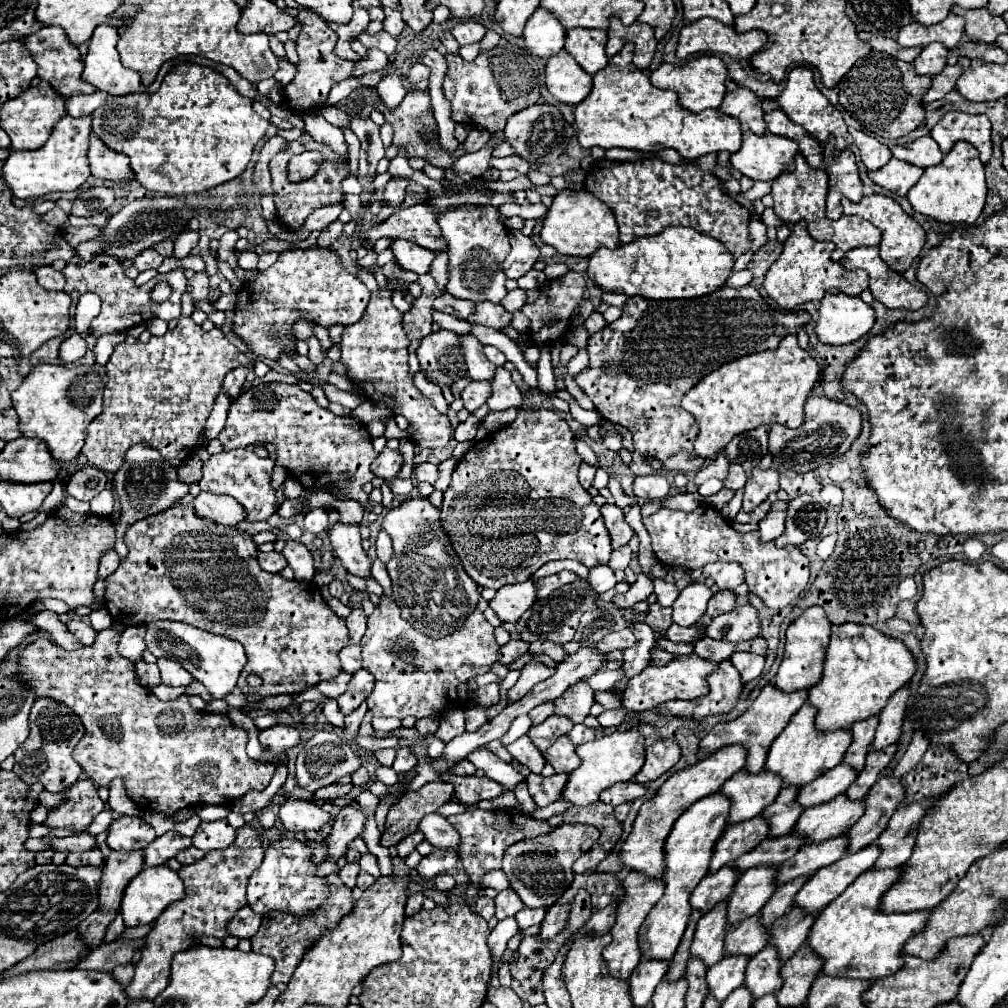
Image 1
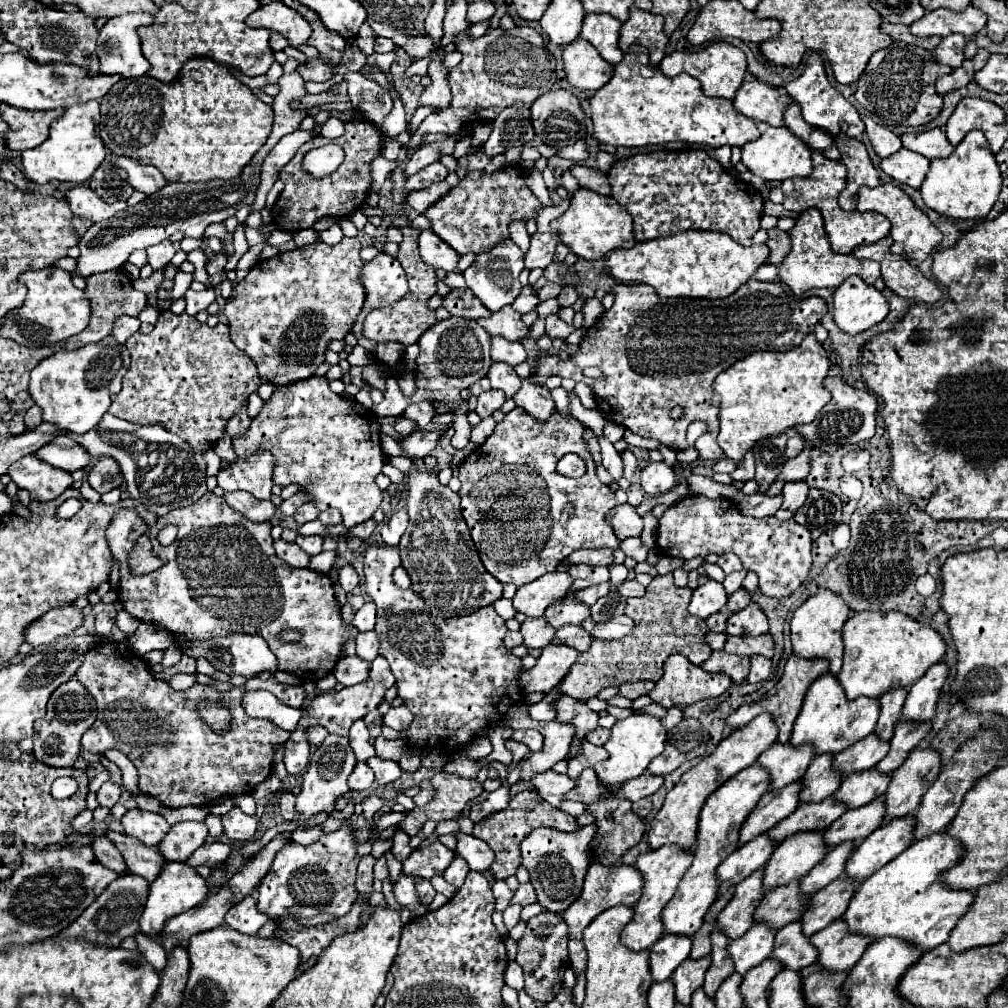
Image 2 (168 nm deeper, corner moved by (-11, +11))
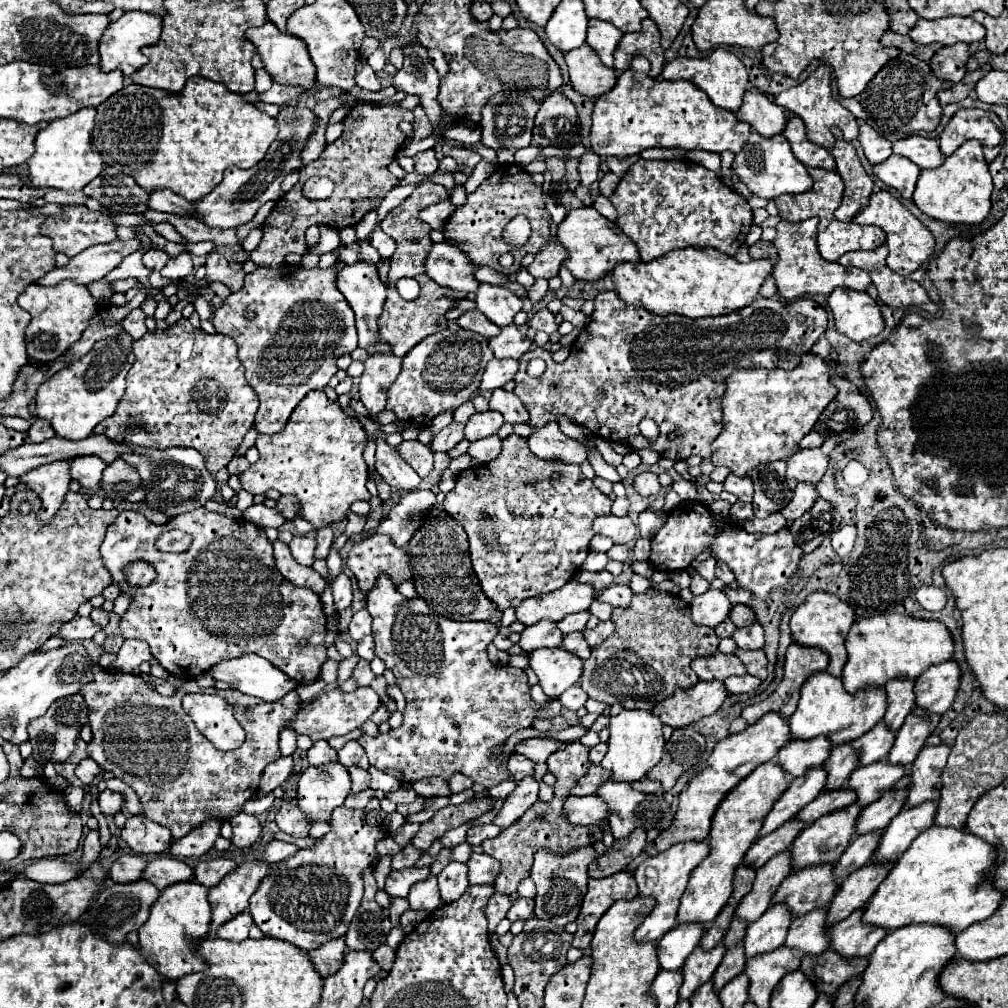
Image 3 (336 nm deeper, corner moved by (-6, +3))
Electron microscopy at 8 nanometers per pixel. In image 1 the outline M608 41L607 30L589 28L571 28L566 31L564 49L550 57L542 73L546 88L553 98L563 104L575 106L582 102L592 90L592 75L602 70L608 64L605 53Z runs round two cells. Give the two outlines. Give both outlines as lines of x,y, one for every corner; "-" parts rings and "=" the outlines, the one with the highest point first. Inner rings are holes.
571,28
566,31
564,51
571,54
583,70
594,75
608,64
605,53
608,41
607,30
=
562,49
547,61
542,78
553,98
563,104
575,106
590,94
592,75
583,70
571,54

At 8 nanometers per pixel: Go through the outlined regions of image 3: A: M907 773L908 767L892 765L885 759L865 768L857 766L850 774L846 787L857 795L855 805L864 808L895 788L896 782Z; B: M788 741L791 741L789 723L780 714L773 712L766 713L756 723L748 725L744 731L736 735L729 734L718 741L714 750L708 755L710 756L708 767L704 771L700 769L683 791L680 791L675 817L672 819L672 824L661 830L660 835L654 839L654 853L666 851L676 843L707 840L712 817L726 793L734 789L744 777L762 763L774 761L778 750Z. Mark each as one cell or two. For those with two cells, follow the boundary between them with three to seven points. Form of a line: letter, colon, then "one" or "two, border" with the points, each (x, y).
A: one
B: one

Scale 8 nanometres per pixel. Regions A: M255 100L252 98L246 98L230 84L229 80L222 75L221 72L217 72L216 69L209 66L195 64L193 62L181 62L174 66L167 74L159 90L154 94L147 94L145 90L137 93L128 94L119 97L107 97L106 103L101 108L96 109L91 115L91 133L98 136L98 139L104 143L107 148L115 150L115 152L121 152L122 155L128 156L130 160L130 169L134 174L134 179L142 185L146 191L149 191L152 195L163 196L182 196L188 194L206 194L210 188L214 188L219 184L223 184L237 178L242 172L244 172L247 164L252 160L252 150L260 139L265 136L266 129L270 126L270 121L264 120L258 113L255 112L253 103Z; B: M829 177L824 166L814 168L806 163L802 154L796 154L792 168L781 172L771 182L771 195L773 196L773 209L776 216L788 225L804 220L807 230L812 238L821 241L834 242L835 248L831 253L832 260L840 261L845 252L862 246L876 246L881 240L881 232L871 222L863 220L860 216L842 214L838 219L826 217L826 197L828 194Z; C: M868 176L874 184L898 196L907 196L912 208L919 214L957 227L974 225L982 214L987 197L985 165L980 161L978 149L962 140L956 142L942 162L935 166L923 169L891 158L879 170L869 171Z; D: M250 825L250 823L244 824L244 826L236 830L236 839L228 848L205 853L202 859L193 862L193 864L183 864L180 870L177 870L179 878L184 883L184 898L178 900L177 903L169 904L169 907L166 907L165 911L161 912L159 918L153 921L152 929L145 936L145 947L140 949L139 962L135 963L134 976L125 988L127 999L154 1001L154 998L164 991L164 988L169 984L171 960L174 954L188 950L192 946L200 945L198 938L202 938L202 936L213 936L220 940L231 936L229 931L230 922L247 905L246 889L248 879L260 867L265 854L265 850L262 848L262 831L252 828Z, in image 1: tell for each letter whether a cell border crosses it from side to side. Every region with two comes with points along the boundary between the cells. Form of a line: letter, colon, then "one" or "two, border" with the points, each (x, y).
A: one
B: one
C: two, border (924, 169), (907, 191), (907, 195)
D: one

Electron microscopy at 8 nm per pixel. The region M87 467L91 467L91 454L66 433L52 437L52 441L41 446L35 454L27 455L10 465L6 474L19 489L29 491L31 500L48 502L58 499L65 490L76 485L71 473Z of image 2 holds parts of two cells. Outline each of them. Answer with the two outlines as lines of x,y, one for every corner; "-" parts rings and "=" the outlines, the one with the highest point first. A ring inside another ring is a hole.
69,433
52,437
48,445
41,446
33,455
69,473
91,467
91,454
73,441
=
27,455
10,465
6,474
19,489
29,491
31,500
39,502
58,499
65,490
76,485
71,473
34,455

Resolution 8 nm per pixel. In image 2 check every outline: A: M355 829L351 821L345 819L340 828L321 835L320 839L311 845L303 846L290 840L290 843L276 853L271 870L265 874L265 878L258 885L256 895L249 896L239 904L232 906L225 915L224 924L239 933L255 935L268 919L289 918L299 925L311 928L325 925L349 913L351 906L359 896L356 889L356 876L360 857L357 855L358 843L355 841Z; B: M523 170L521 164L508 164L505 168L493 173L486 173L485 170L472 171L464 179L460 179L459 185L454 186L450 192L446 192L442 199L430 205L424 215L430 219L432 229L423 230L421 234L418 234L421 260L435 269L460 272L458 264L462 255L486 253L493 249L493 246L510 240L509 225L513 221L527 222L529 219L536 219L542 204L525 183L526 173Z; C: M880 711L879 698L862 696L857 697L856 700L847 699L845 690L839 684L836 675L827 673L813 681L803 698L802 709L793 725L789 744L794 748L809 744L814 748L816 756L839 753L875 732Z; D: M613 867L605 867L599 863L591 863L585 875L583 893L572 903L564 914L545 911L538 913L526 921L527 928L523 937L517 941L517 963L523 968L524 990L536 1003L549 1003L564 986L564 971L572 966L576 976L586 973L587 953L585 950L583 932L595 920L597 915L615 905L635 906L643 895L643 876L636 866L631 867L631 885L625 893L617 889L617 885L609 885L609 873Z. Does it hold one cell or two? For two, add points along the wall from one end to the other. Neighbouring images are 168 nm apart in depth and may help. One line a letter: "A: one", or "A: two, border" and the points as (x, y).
A: two, border (255, 895), (256, 907), (268, 918)
B: two, border (431, 230), (446, 243), (460, 256)
C: one
D: two, border (562, 914), (561, 916), (568, 928), (567, 958), (570, 965)

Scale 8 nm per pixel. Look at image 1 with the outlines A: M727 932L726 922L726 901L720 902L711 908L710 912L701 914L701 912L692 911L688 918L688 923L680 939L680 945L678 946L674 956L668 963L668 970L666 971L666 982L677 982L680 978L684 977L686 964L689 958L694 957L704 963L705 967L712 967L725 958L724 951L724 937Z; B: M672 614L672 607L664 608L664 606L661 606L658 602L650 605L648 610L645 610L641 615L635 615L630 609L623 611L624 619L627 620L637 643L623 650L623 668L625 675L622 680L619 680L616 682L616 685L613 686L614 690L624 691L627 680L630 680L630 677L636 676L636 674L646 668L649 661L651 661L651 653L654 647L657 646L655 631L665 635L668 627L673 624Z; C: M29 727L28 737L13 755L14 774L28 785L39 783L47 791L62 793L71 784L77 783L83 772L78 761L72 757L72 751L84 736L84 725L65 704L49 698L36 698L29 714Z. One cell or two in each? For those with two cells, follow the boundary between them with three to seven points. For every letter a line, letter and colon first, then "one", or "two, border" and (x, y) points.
A: two, border (703, 914), (697, 920), (693, 931), (689, 946), (689, 954), (691, 956)
B: two, border (629, 624), (638, 620), (647, 623), (655, 630)
C: one

